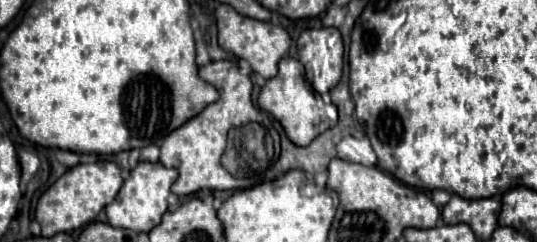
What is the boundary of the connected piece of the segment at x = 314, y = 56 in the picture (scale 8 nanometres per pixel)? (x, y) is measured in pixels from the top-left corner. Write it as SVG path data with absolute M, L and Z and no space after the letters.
M334 27L306 29L298 37L298 57L306 69L306 79L322 95L342 77L344 43Z

